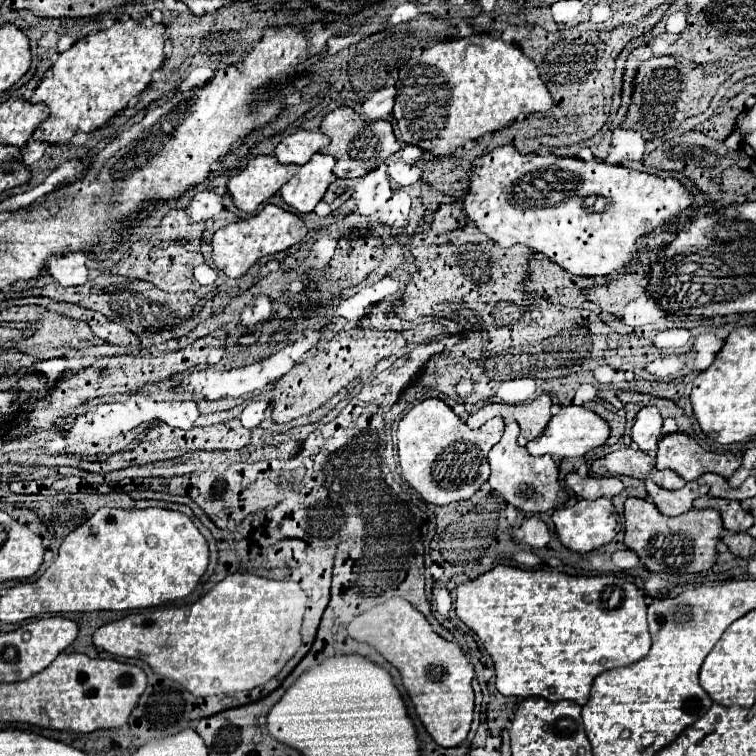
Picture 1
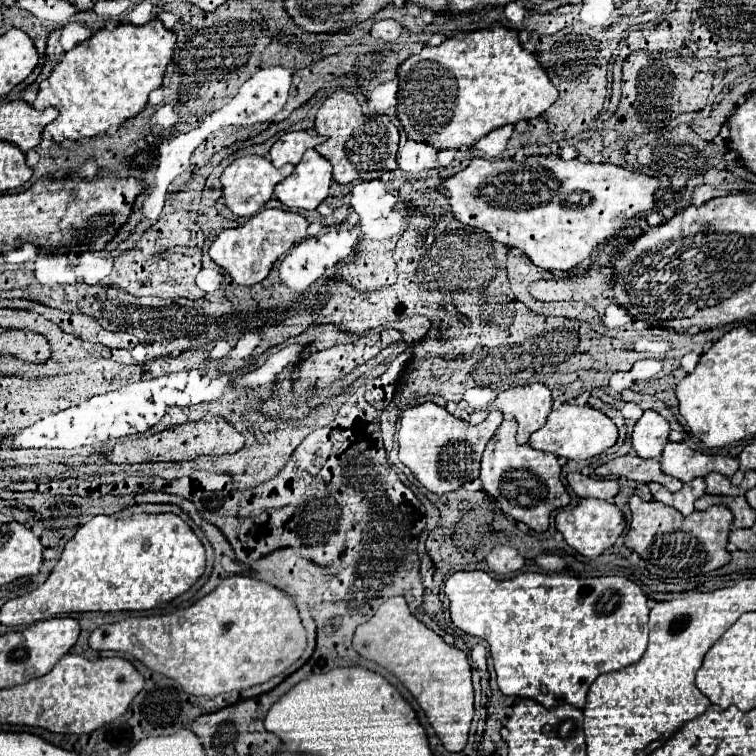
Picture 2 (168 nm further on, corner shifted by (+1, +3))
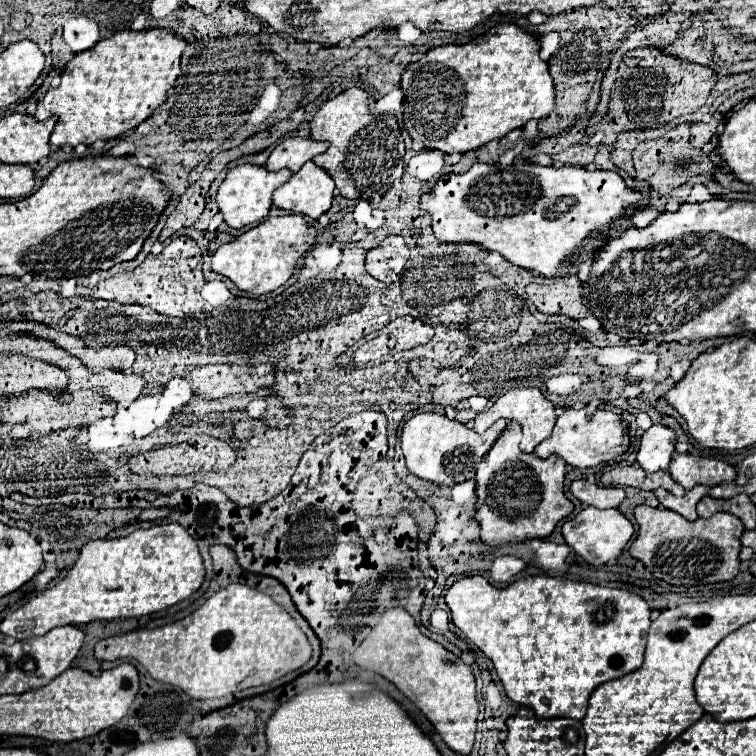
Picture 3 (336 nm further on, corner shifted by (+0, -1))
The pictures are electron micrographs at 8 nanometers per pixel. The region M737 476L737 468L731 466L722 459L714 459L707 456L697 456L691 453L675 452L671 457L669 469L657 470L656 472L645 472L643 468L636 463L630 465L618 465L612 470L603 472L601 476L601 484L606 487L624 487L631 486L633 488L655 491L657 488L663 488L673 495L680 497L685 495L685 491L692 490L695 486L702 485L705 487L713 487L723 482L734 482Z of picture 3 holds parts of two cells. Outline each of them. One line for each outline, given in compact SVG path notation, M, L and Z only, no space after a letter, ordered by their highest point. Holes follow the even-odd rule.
M675 452L669 464L669 474L686 491L695 486L713 487L723 482L734 482L737 468L722 459Z
M636 463L631 466L620 464L609 472L603 472L600 481L602 486L606 487L631 486L645 491L655 491L657 488L663 488L677 497L685 495L686 491L681 487L681 484L673 480L669 471L657 470L649 473L645 472Z

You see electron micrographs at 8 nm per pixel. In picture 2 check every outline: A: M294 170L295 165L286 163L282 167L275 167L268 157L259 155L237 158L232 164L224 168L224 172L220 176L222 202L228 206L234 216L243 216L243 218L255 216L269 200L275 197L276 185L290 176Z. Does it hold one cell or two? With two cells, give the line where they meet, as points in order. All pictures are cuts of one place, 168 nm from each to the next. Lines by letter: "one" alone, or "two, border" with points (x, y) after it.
A: one

